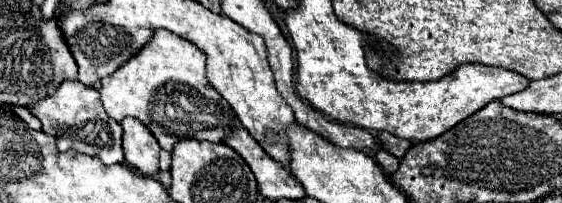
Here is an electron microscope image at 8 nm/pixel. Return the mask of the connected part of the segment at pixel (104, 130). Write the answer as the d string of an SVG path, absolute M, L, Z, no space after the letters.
M63 80L53 96L31 104L29 112L41 120L43 132L55 138L57 150L75 150L87 156L97 156L107 166L123 162L123 128L115 120L109 120L109 116L105 116L99 92L95 88L89 88L79 80Z

